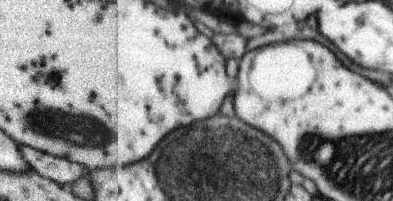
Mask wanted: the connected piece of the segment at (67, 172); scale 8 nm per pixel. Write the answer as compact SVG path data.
M17 145L17 149L21 151L21 157L35 173L39 173L41 177L51 179L55 183L71 183L79 175L85 175L84 168L80 164L73 163L68 159L45 155L41 151L33 151L31 147L21 147L21 145Z

